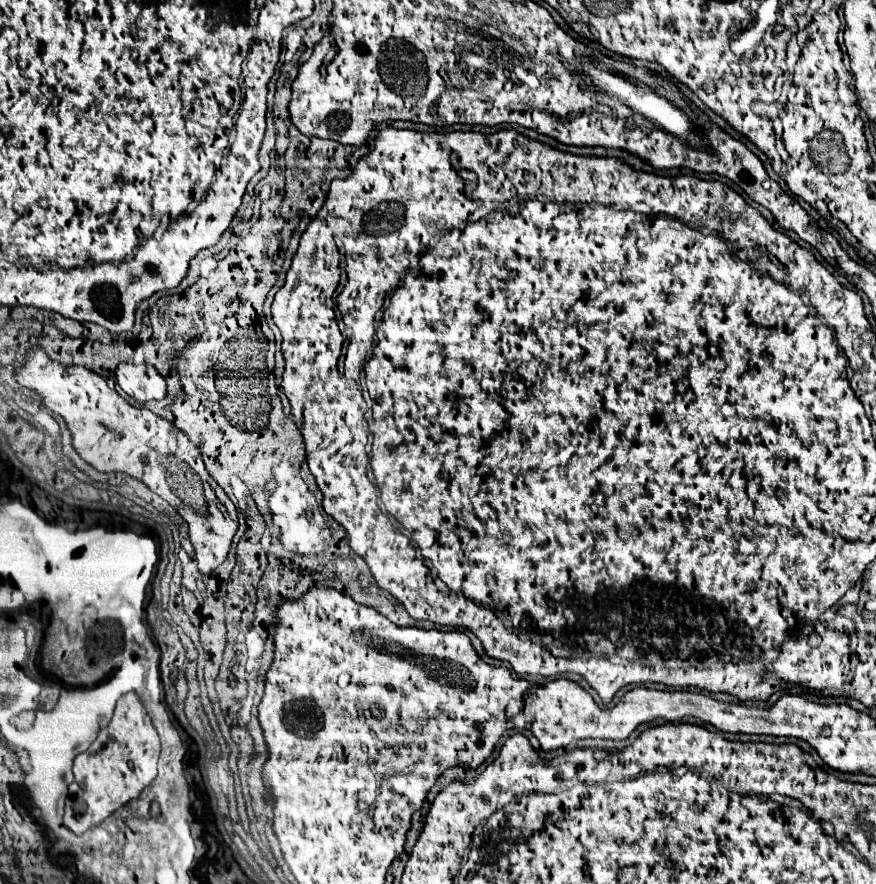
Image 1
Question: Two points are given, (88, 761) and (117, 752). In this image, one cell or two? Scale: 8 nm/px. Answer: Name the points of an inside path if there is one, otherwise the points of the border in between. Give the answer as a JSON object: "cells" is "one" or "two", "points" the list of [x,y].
{"cells":"one","points":[[102,755]]}

